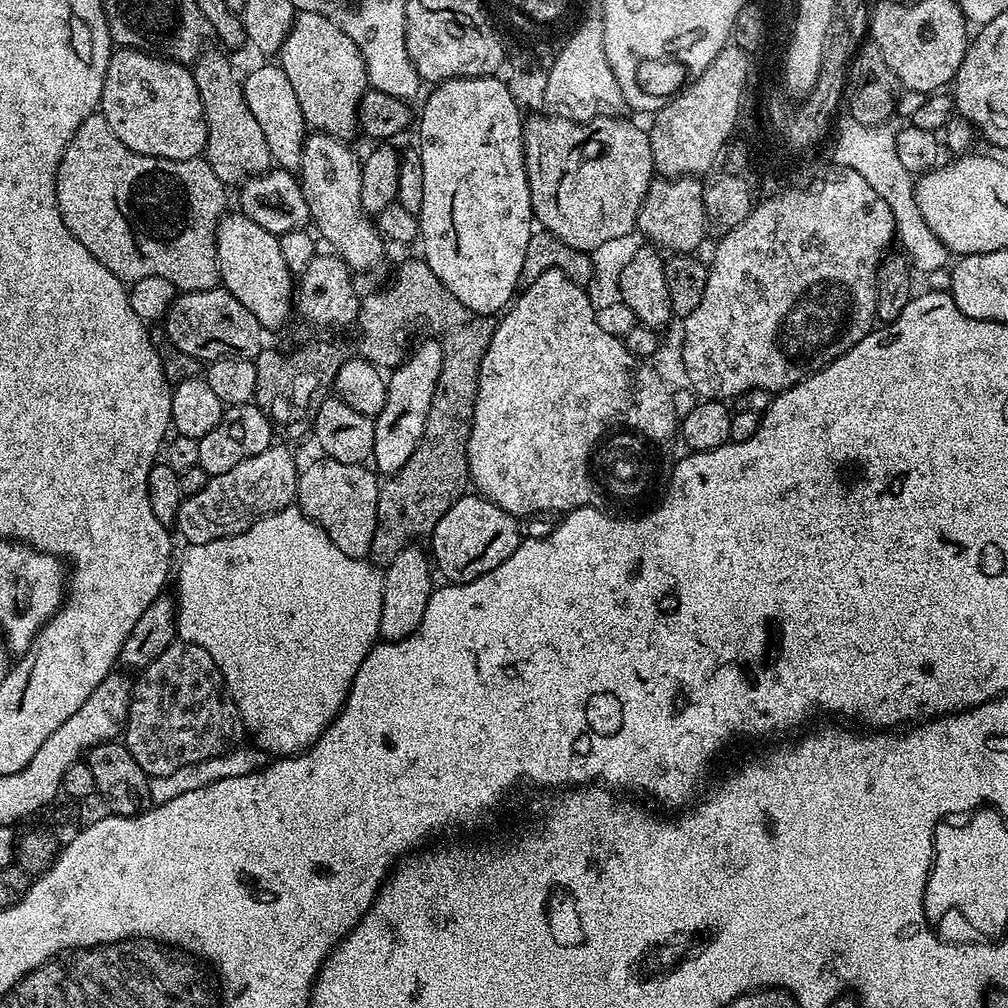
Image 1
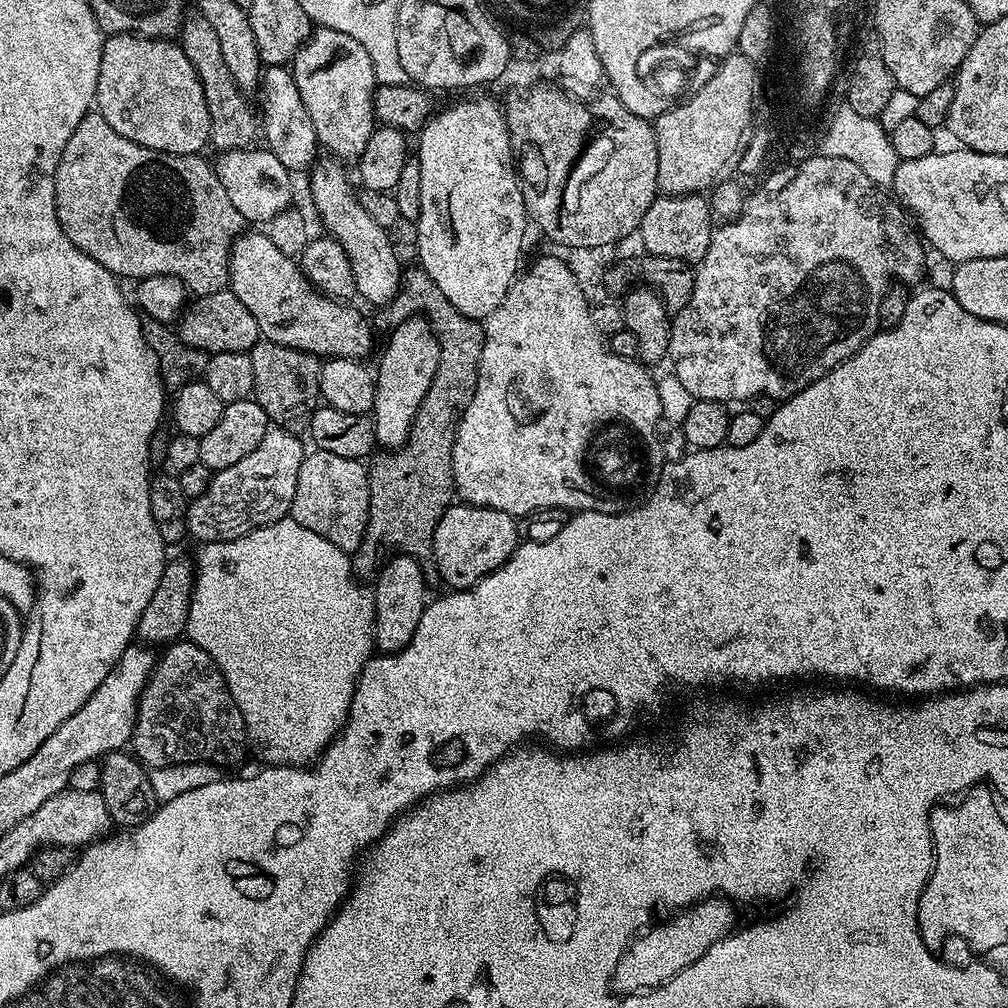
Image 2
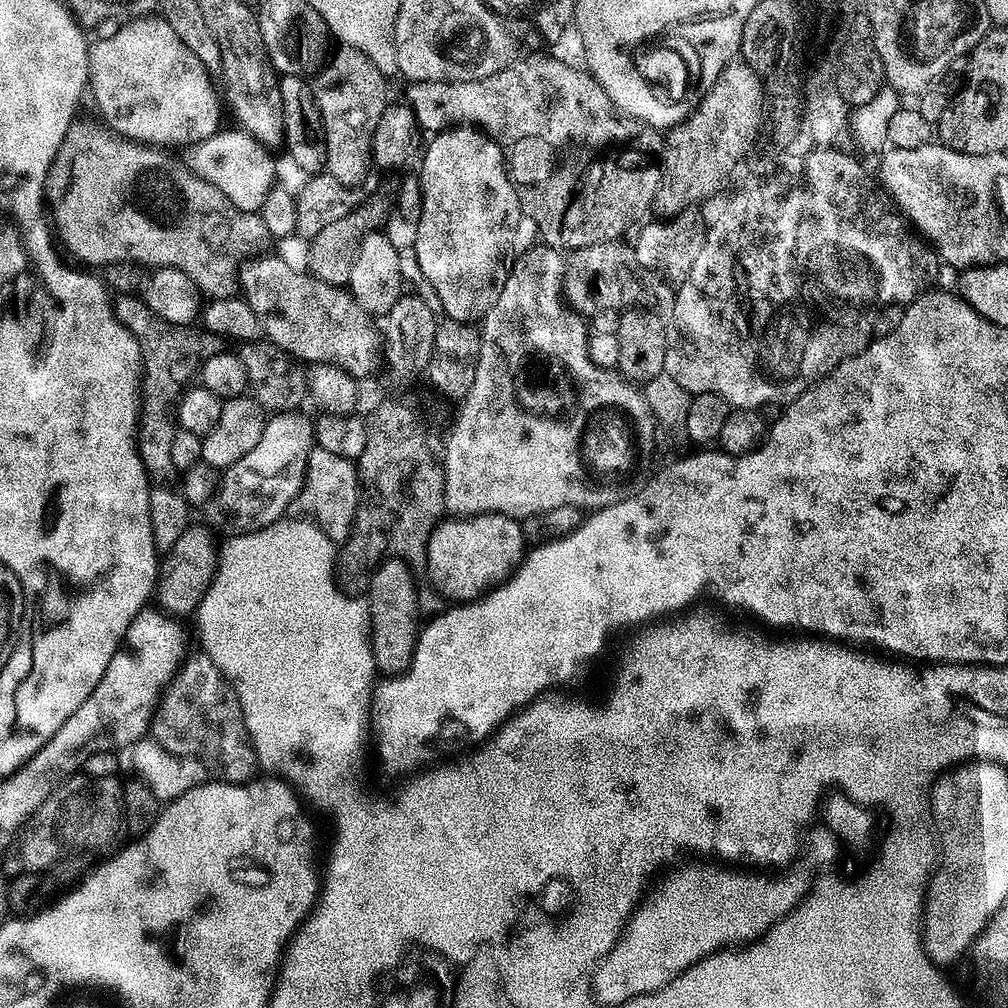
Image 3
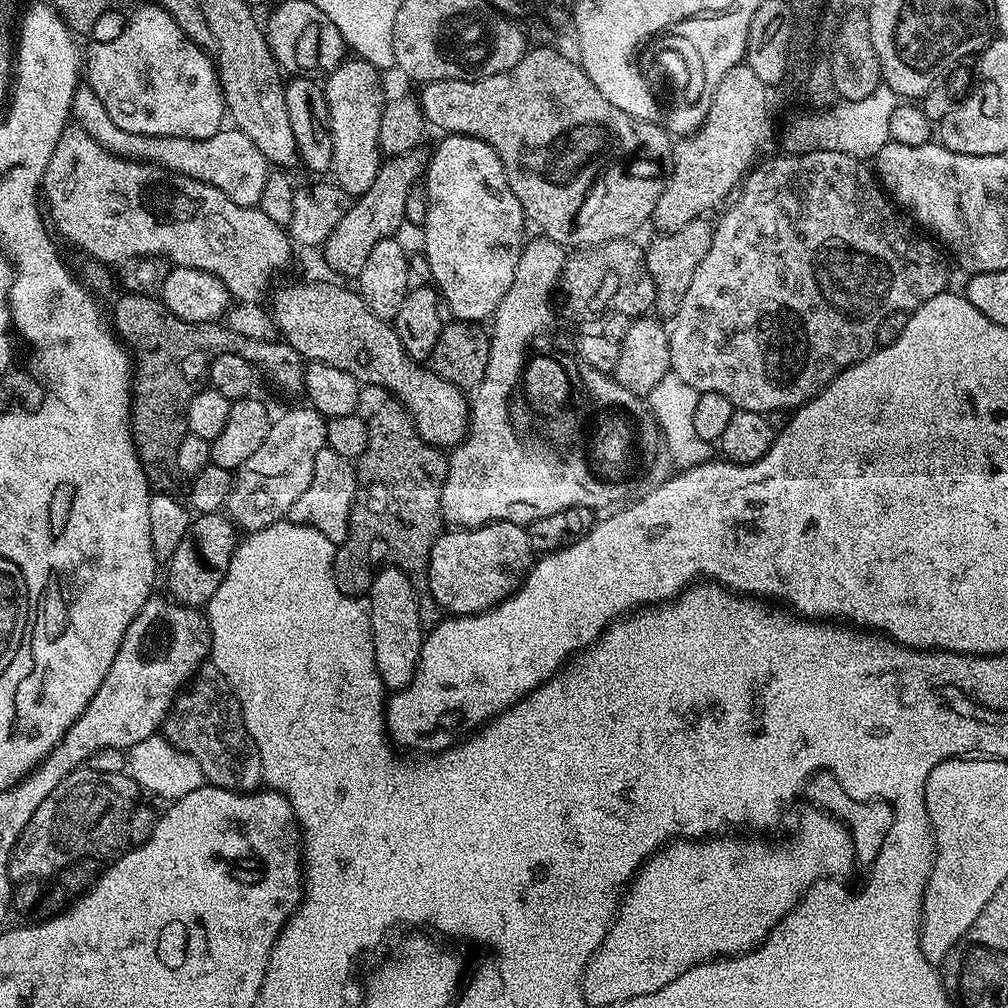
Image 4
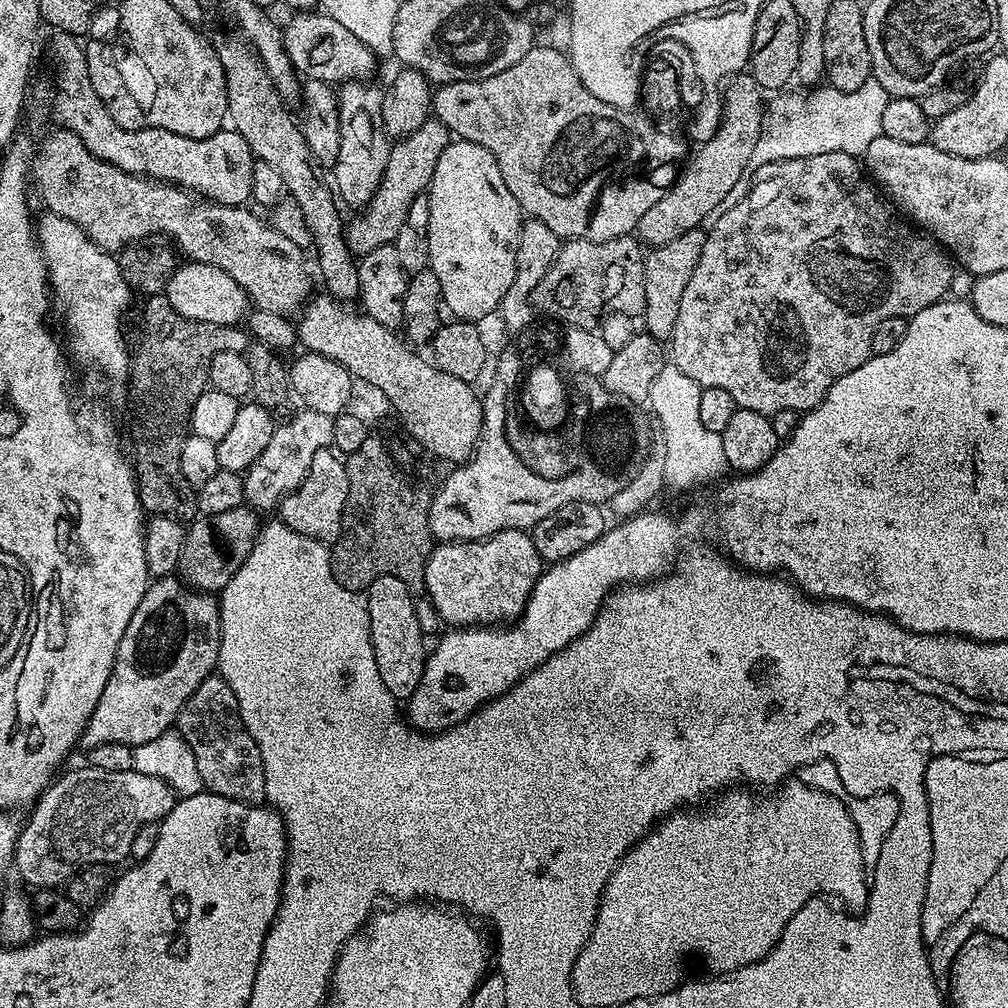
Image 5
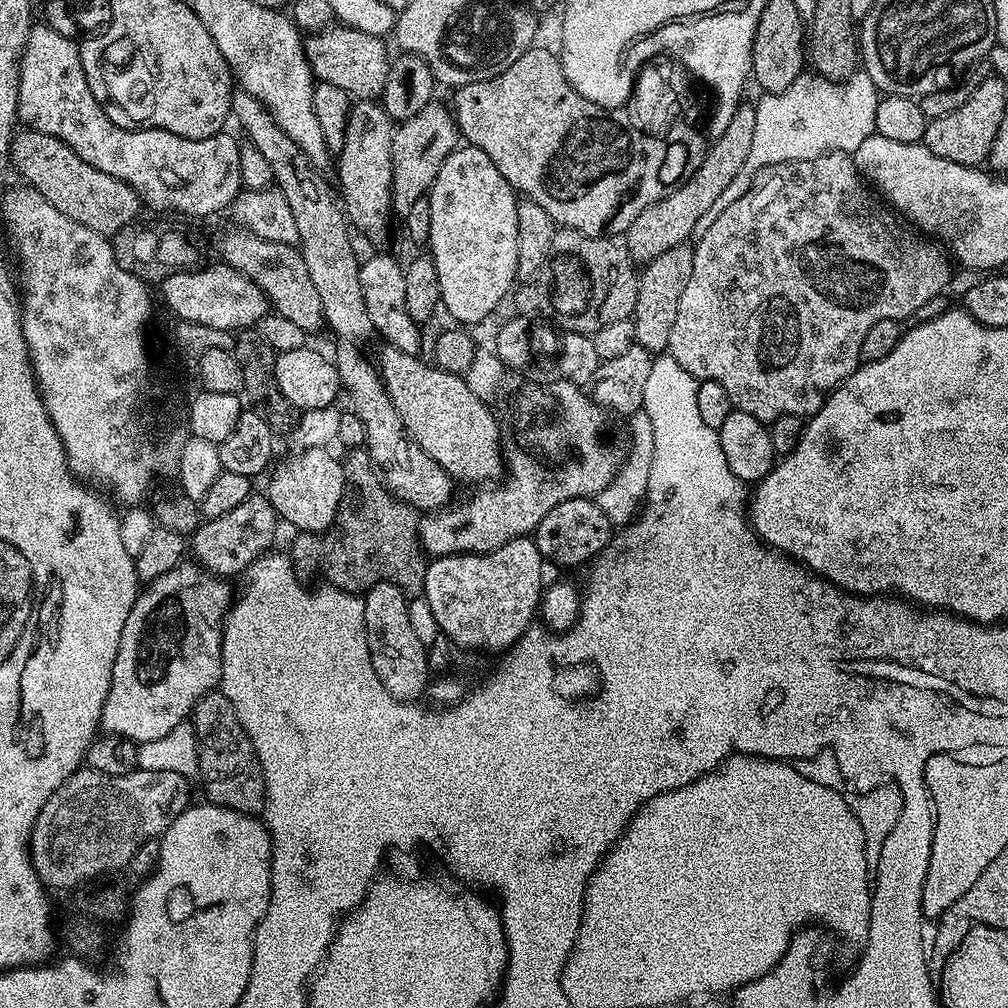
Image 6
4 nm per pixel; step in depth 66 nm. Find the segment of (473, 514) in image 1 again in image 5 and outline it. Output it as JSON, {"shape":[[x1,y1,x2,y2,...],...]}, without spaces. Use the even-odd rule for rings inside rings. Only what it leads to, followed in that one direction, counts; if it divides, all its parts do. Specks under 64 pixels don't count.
{"shape":[[523,528,502,530,485,540,437,543,426,562,424,592,448,626,500,626,523,614,541,571,542,561,531,535]]}

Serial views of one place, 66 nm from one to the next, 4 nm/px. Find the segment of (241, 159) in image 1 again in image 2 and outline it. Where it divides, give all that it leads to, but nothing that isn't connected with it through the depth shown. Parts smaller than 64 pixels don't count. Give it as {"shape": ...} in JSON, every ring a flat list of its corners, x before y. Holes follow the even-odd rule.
{"shape":[[189,11,184,23,180,25,178,43,186,58,190,58,198,82,202,82,202,94,210,114,208,138,211,147,216,147,220,152,249,147,255,141,252,139,258,136,258,116,254,108,252,113,248,105,249,97,240,91,234,82,234,74,230,74,230,66,226,66,226,58,222,58,222,46,218,42,218,34,214,34,214,26,210,26,210,22,206,22,206,18,202,18,199,12]]}

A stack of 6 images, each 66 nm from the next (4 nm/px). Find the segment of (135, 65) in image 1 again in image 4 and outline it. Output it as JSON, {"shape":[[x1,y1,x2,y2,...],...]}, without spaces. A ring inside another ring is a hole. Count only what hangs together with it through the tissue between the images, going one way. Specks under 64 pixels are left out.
{"shape":[[148,2,148,4,142,5,140,9,138,8,131,13,133,16,127,17,127,24,122,30,122,38,119,38,120,42,93,43,89,52,87,49,86,72,116,72,116,74,112,74,112,76,116,76,116,80,118,80,118,76,132,78,132,74,130,74,132,64,138,58,152,72,152,84,158,92,154,92,154,96,152,96,152,106,148,102,150,100,148,94,142,96,140,110,138,110,142,114,132,114,132,88,122,88,122,90,116,88,116,92,112,92,112,96,108,96,110,102,107,105,106,102,102,102,102,106,110,106,110,118,119,128,130,134,173,136,187,140,210,138,215,132,221,131,223,124,220,123,226,120,224,91,220,89,220,76,216,72,213,57,205,49,199,48,194,42,190,42,190,38,186,38,186,34,182,34,182,30,178,30,178,22,174,22,174,18,170,18,170,14,166,14,166,10,162,10,155,2]]}

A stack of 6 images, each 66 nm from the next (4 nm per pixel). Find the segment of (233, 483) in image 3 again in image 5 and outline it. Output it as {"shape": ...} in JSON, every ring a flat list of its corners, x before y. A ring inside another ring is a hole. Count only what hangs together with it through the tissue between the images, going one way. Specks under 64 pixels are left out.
{"shape":[[300,410,295,415,277,423,274,438,270,438,266,450,258,454,258,462,251,464,244,478,244,504,257,513,265,514,277,507,284,497,295,492,314,462,318,450,329,447,332,443,333,417,317,412]]}

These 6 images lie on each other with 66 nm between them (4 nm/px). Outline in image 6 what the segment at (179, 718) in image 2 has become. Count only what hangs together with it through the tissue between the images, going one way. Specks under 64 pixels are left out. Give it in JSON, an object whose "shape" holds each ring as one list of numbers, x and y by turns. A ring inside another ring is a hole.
{"shape":[[213,690,192,708,190,717,192,729,196,731,196,749,198,750,198,780,204,783,204,792,209,801,223,808,241,812,247,816,259,817,264,811,266,782,258,754,242,726,230,698,219,690]]}

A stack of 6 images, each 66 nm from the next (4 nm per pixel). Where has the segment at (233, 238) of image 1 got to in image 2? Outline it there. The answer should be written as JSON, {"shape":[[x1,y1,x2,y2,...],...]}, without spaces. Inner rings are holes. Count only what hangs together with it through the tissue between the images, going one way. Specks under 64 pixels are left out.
{"shape":[[260,230,245,231,232,244,228,259,228,288,254,314,261,337,286,348,297,348,319,358,341,356,363,361,372,352,372,328,368,320,348,302,325,296,304,276,293,257,282,254]]}

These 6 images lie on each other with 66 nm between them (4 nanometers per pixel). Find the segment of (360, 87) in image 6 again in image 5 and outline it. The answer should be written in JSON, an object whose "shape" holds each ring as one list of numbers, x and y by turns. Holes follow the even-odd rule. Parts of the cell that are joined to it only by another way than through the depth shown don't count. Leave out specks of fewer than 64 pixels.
{"shape":[[311,11,293,15,293,20,283,25,284,45,293,68,301,77,309,80,321,80,333,86,347,84,350,80,367,81,375,70,378,58,365,44,358,42,346,26,334,22,334,18]]}

